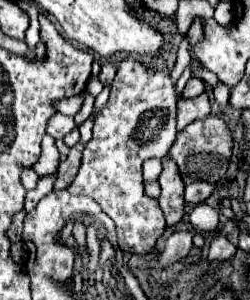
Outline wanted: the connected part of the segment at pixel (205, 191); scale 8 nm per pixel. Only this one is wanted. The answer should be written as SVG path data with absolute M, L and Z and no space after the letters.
M206 181L190 183L190 185L186 185L186 203L206 201L212 191L214 191L214 185L210 185L210 183L206 183Z

